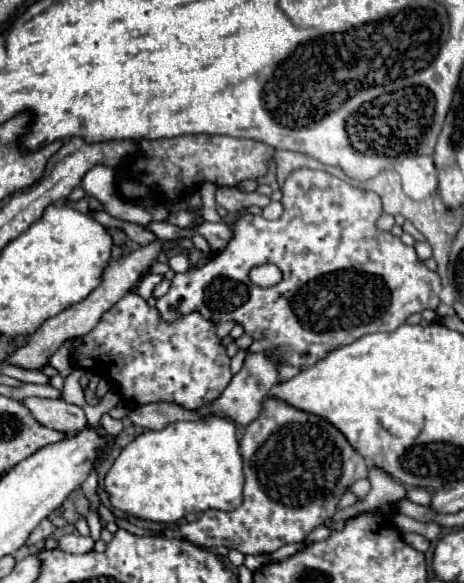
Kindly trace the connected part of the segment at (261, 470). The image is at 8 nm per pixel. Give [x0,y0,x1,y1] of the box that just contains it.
[162,397,368,555]

